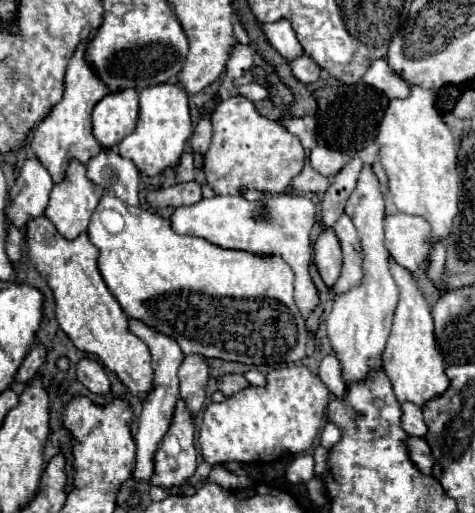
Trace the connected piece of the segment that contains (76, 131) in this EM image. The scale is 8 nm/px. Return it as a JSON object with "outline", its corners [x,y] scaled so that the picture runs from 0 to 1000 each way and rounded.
{"outline":[[[185,80],[168,84],[156,96],[156,111],[143,123],[139,135],[139,177],[131,197],[109,212],[109,220],[72,251],[72,267],[67,267],[67,294],[72,302],[88,314],[88,322],[105,333],[114,353],[131,353],[143,314],[147,310],[164,310],[173,318],[185,318],[189,306],[198,306],[215,287],[202,275],[202,267],[194,263],[194,212],[198,205],[227,181],[227,170],[219,170],[206,138],[181,123],[181,96],[185,96]]]}

